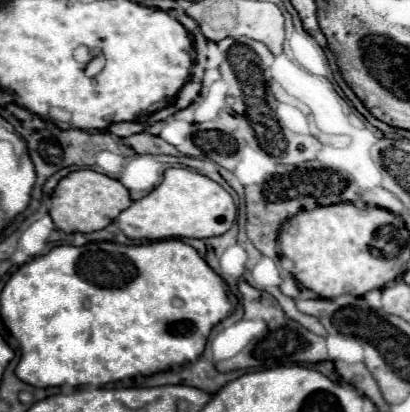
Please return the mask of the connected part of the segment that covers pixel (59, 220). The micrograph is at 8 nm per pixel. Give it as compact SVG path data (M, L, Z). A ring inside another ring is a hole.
M80 169L80 171L68 173L56 185L52 193L50 217L54 225L66 233L74 233L74 231L92 233L108 227L120 215L120 211L130 207L130 203L132 203L130 193L118 179L112 179L92 169Z

